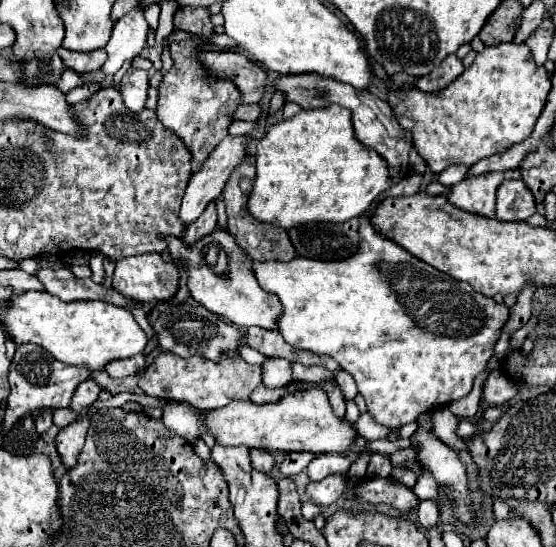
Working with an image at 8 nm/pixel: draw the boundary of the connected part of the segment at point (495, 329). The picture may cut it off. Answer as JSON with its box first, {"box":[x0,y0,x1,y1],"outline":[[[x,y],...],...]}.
{"box":[253,175,509,429],"outline":[[[409,175],[407,179],[399,181],[399,183],[393,185],[391,189],[383,191],[381,195],[377,195],[377,199],[371,203],[371,207],[359,217],[359,249],[357,249],[351,257],[347,257],[347,259],[341,259],[341,261],[319,261],[319,259],[295,257],[295,259],[291,259],[291,261],[259,261],[259,263],[253,263],[253,273],[255,273],[257,283],[261,285],[261,289],[265,289],[265,291],[269,291],[269,293],[273,293],[273,295],[277,295],[277,297],[281,299],[283,311],[281,311],[281,317],[277,319],[277,329],[279,329],[279,333],[283,335],[283,339],[285,339],[289,345],[297,347],[297,349],[307,349],[307,351],[313,351],[313,353],[317,353],[317,355],[331,355],[331,357],[341,365],[341,369],[345,369],[345,371],[355,379],[357,389],[359,389],[359,393],[363,395],[363,399],[365,399],[365,403],[367,403],[367,409],[369,409],[371,417],[373,417],[377,423],[389,427],[389,429],[391,429],[391,427],[401,427],[401,425],[405,425],[405,423],[411,423],[411,421],[415,421],[421,413],[427,413],[427,411],[431,411],[431,409],[435,409],[435,407],[439,407],[439,405],[449,405],[451,401],[469,395],[475,377],[477,377],[481,371],[485,371],[487,361],[489,361],[491,355],[493,355],[493,347],[495,347],[495,343],[497,343],[497,339],[499,339],[501,327],[503,327],[503,323],[507,321],[507,317],[509,317],[509,309],[507,309],[505,303],[497,303],[495,299],[477,293],[471,285],[467,285],[467,283],[463,283],[463,281],[457,283],[457,279],[447,277],[447,273],[443,273],[443,279],[441,279],[441,271],[437,271],[435,267],[431,267],[431,265],[427,265],[425,261],[417,259],[415,255],[407,253],[401,245],[397,245],[395,241],[387,239],[385,235],[381,235],[381,233],[375,229],[375,225],[373,225],[371,221],[373,221],[373,211],[375,211],[377,203],[383,201],[383,199],[387,199],[387,197],[405,197],[405,195],[413,195],[413,193],[417,193],[419,185],[421,185],[421,175]]]}

